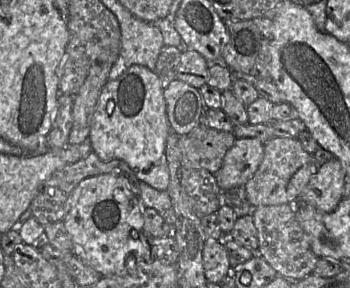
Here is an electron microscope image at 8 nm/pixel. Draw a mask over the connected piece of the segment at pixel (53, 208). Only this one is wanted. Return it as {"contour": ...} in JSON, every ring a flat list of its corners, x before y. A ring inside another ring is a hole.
{"contour":[[92,151,85,158,82,158,75,163,68,164,52,173,52,175,40,186,30,203,29,208,32,216,42,225,63,221,69,209,69,198,76,186,87,177,106,173,122,175,127,180,131,192,139,197,140,181,126,162,123,160,103,161]]}

